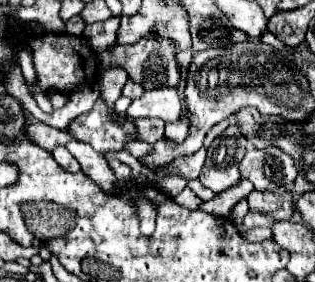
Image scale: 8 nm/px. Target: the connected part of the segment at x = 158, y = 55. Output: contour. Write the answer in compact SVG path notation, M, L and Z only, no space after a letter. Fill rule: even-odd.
M149 35L139 39L135 45L115 45L111 51L105 51L99 55L99 67L125 67L129 73L129 79L135 83L141 83L145 89L157 89L157 87L177 87L181 79L181 69L177 63L177 43L171 39L163 39L161 35Z

